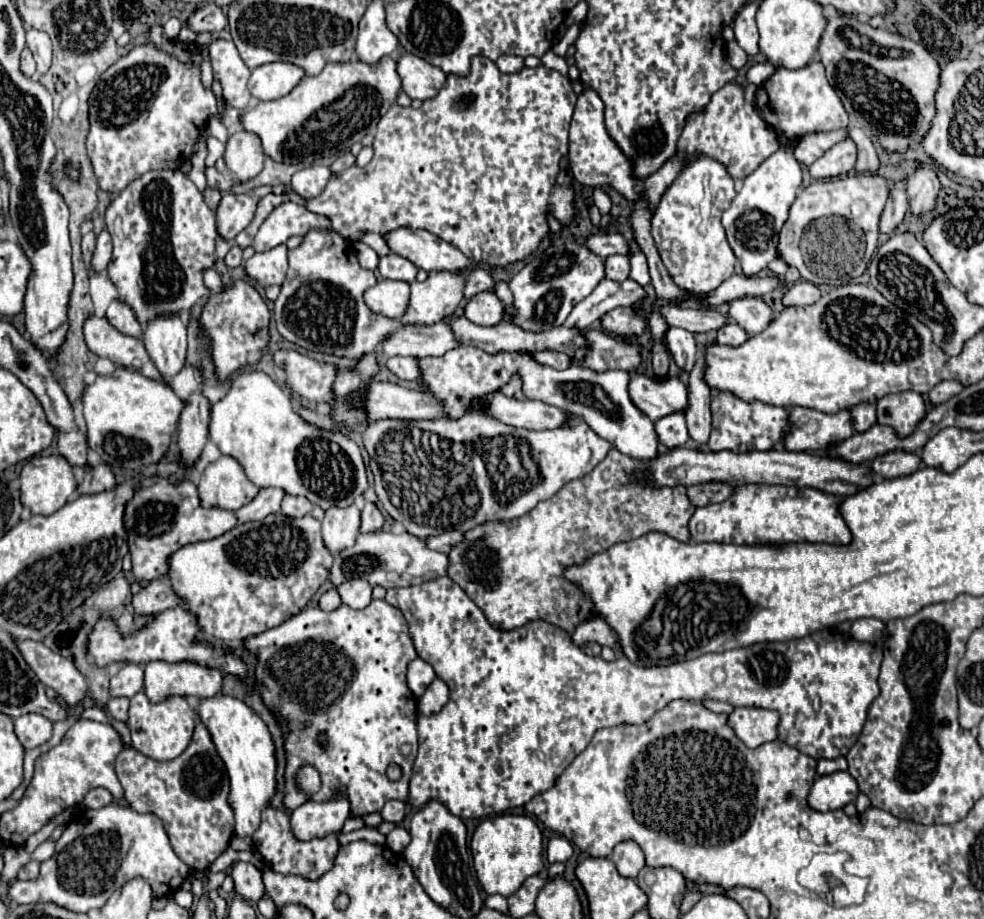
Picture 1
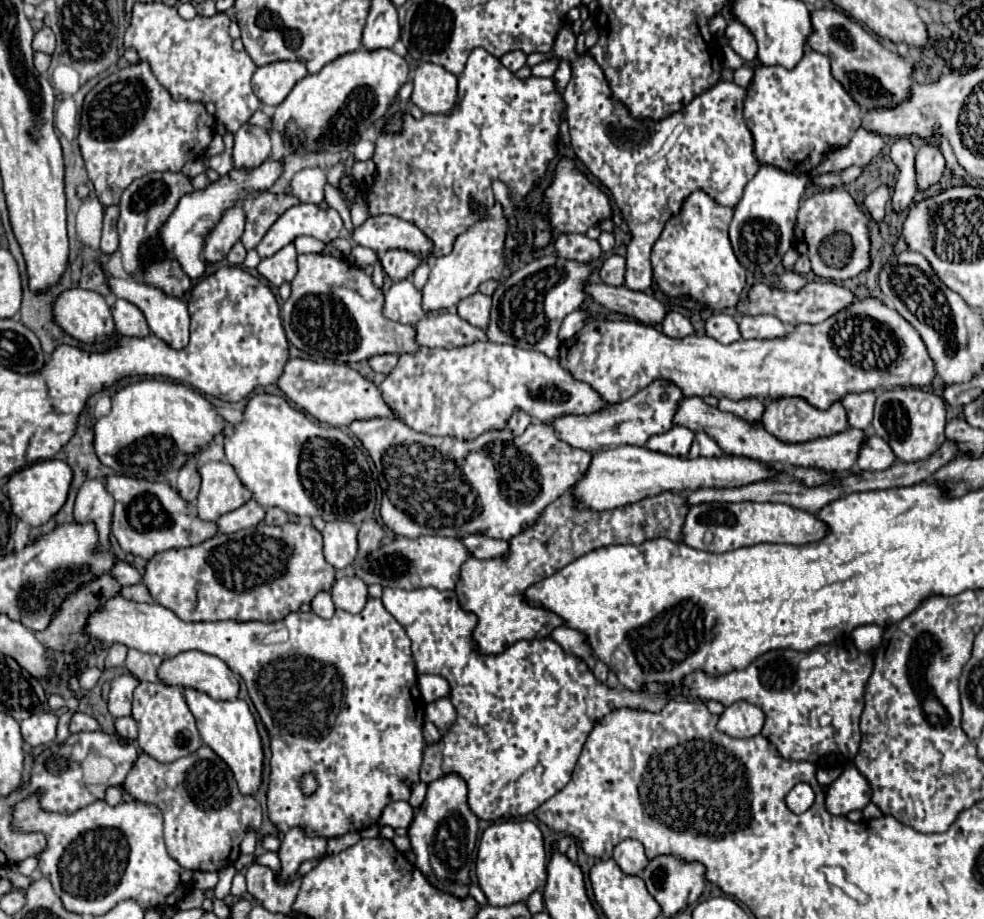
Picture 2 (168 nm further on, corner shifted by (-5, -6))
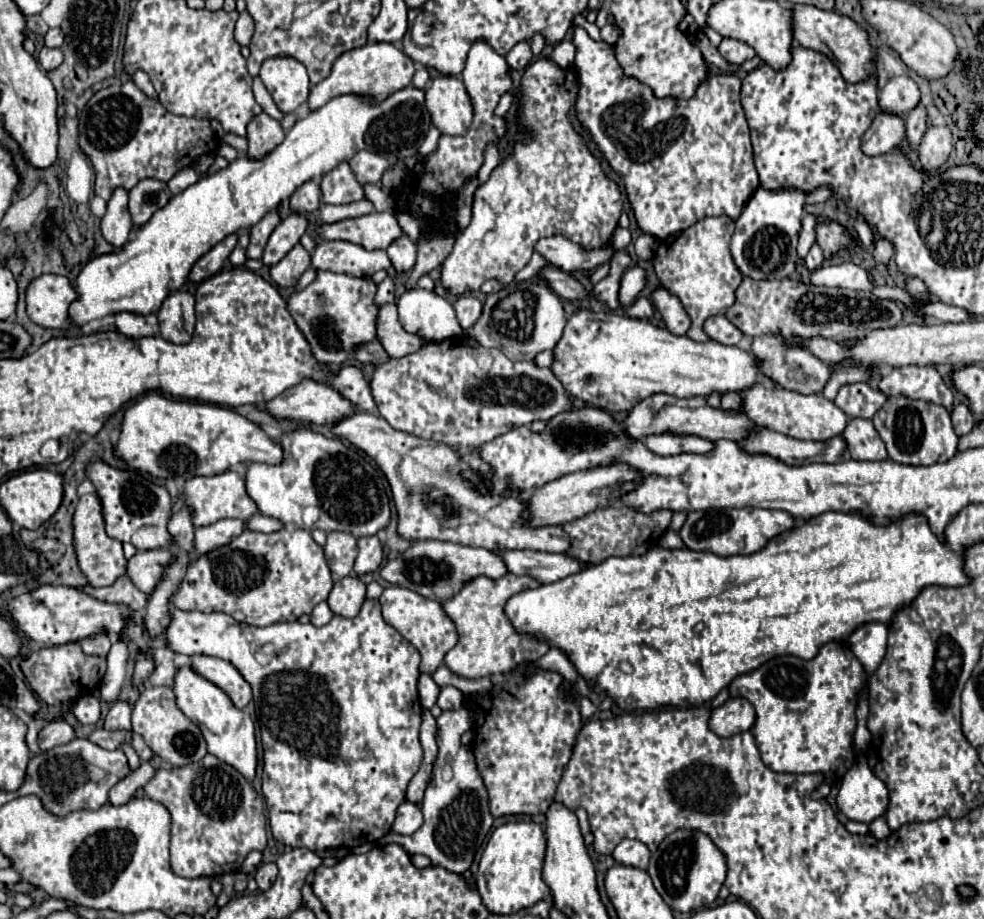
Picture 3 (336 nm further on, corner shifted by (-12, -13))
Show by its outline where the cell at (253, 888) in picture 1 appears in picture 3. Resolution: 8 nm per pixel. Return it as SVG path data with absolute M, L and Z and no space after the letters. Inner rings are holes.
M261 863L257 867L255 881L257 881L257 885L259 885L261 891L267 891L273 885L275 877L277 877L277 865L275 863Z

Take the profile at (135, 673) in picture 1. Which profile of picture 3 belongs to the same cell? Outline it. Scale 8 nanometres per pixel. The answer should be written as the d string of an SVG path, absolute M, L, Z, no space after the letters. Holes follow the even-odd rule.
M115 701L105 717L103 727L107 731L131 731L131 707L125 701Z

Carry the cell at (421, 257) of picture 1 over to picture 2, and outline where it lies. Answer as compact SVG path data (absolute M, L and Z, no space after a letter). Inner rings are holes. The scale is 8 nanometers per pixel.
M372 216L360 228L354 228L352 240L360 246L372 248L378 254L388 250L406 250L422 260L430 258L434 244L414 224L396 216Z

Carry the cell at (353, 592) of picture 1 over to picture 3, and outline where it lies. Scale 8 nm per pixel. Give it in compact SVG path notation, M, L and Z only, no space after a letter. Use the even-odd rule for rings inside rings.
M355 575L339 579L327 597L329 609L341 617L357 615L363 601L365 601L365 583Z

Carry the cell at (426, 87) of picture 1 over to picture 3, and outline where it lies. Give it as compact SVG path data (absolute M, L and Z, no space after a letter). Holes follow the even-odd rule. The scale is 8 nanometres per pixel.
M441 75L425 91L433 125L443 135L465 135L473 121L471 97L459 77Z

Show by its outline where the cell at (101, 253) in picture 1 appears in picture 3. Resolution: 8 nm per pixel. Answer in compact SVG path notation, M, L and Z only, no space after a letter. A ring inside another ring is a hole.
M117 187L111 195L111 199L107 201L107 213L101 219L101 231L103 237L113 245L113 247L123 247L129 239L133 221L131 221L131 213L127 209L127 199L129 193L121 187Z

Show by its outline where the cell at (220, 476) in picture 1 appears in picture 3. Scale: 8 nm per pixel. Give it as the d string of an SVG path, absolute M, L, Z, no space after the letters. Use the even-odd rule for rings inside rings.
M225 471L221 475L211 475L211 477L193 477L185 481L185 489L181 499L189 509L193 509L193 525L203 527L211 525L223 517L237 517L237 519L249 519L255 515L259 509L255 501L247 495L245 481L235 473L235 471Z

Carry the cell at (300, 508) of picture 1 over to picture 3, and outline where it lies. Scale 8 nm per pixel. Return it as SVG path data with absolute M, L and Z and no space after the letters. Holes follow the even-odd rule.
M253 515L251 519L247 519L245 523L247 529L251 531L261 531L261 533L273 533L273 531L279 531L283 525L279 519L273 519L273 517L265 517L265 515Z

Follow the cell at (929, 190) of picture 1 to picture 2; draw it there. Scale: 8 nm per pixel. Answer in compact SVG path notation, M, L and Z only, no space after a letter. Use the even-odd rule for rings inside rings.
M924 144L916 152L916 182L920 190L928 190L938 184L944 174L944 156L936 146Z

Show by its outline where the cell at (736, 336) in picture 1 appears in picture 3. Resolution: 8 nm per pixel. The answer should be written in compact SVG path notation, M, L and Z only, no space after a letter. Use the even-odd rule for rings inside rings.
M713 315L703 323L703 331L709 335L709 339L723 343L723 345L735 345L743 335L733 323L729 323L723 315Z

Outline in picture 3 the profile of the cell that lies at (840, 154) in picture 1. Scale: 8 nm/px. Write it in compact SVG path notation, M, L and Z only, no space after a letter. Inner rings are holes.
M879 111L873 125L861 139L861 149L865 155L883 155L897 147L905 137L905 119L895 113Z

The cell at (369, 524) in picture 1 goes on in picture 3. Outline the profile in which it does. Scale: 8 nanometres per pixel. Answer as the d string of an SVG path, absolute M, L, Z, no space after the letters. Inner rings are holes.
M375 535L357 539L357 559L353 567L355 575L377 571L381 567L381 561L383 561L383 547Z

